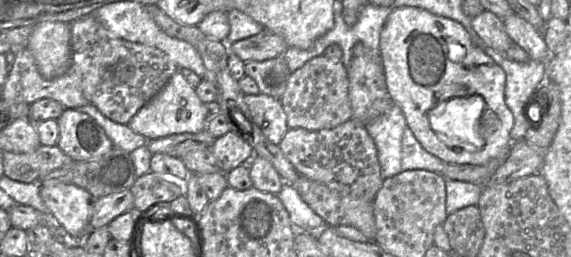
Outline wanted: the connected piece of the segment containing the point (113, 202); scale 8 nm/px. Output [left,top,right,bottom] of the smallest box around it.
[89,189,134,231]

